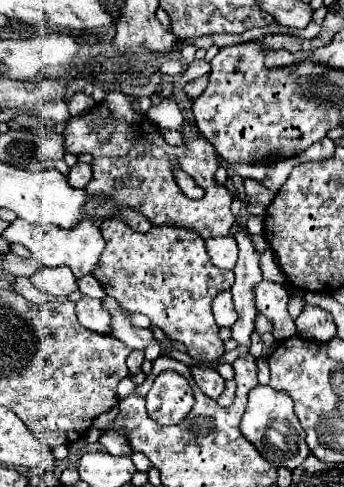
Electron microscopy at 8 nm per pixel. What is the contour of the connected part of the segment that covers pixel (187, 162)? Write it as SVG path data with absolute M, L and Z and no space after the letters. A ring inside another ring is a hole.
M111 91L103 103L67 121L65 151L89 153L95 159L93 179L85 187L87 195L103 195L103 199L107 199L107 205L103 203L103 207L95 207L93 221L109 219L111 211L119 211L119 207L131 207L133 211L143 213L153 227L183 227L197 231L203 239L227 235L235 221L229 209L233 195L227 191L227 187L215 183L215 171L219 165L211 143L201 135L195 135L193 125L185 123L183 135L187 143L183 147L171 147L163 141L159 127L153 125L143 113L135 113L131 103L133 97ZM175 163L181 165L181 169L187 171L201 189L205 189L201 199L189 199L179 189L171 175Z

